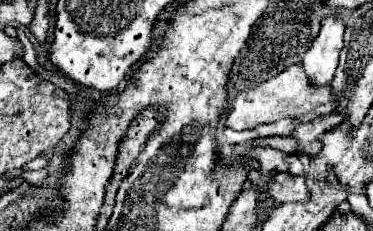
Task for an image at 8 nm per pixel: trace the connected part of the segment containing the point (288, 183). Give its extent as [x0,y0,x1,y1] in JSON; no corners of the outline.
[266,173,308,203]

